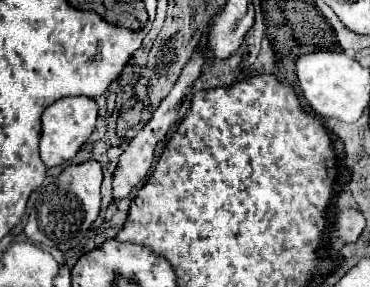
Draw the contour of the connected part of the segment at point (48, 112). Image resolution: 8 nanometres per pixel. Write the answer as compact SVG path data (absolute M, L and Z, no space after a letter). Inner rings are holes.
M60 98L48 106L42 114L42 138L40 138L40 156L42 162L52 168L60 166L66 160L72 160L80 146L90 138L98 118L98 104L92 98Z

